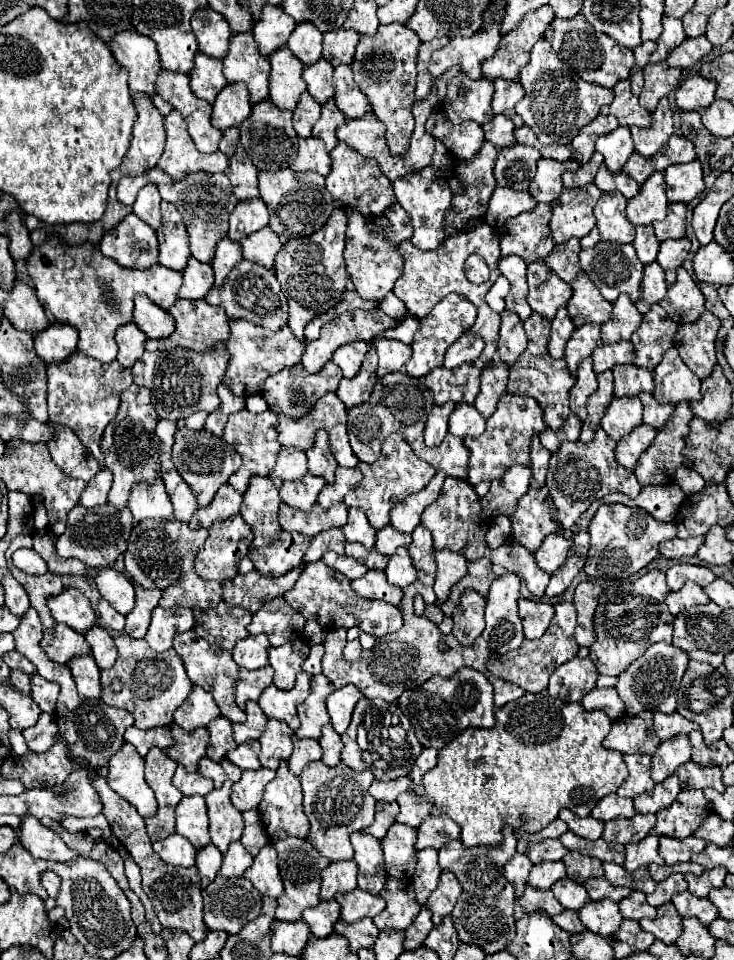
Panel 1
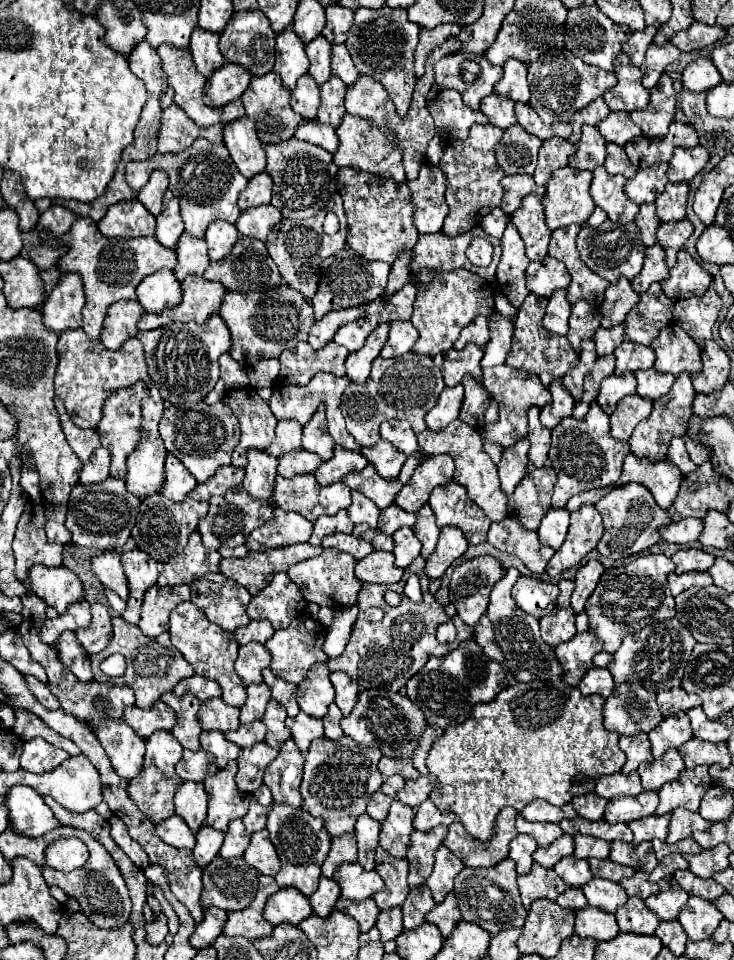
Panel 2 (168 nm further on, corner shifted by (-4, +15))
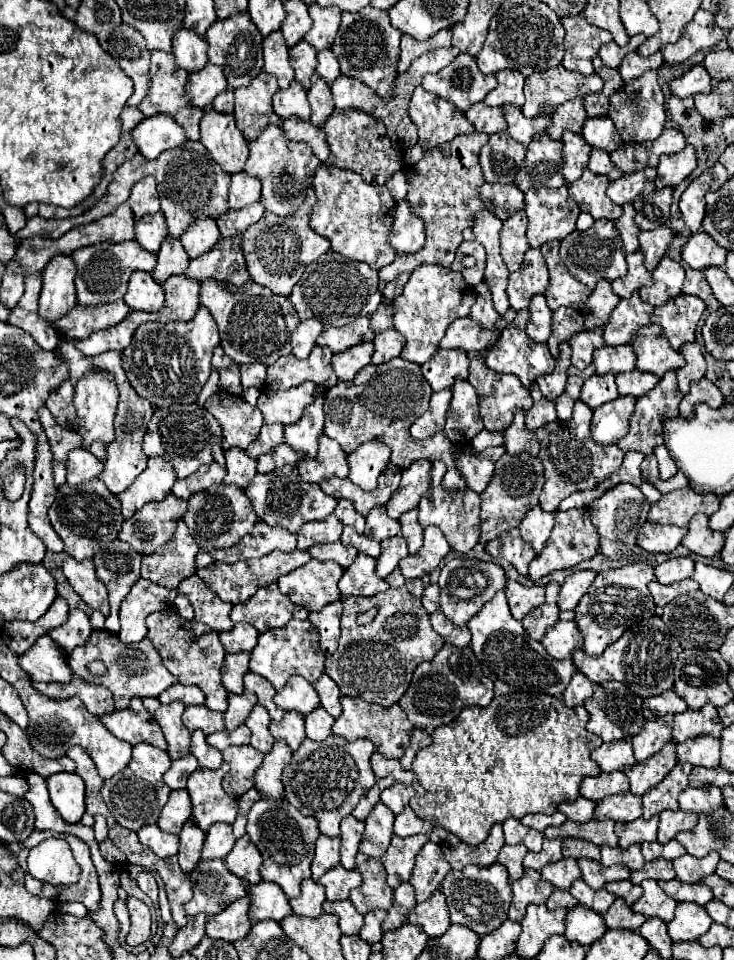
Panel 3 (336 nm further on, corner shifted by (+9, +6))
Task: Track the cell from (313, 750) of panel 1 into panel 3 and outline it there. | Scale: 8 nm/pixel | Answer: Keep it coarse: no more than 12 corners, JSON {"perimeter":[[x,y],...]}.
{"perimeter":[[295,711],[285,713],[269,729],[297,751],[307,737],[305,719]]}

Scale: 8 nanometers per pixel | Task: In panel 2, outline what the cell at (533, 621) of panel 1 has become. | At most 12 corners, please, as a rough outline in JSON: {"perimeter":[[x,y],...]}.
{"perimeter":[[520,576],[512,596],[526,614],[552,612],[558,586]]}

